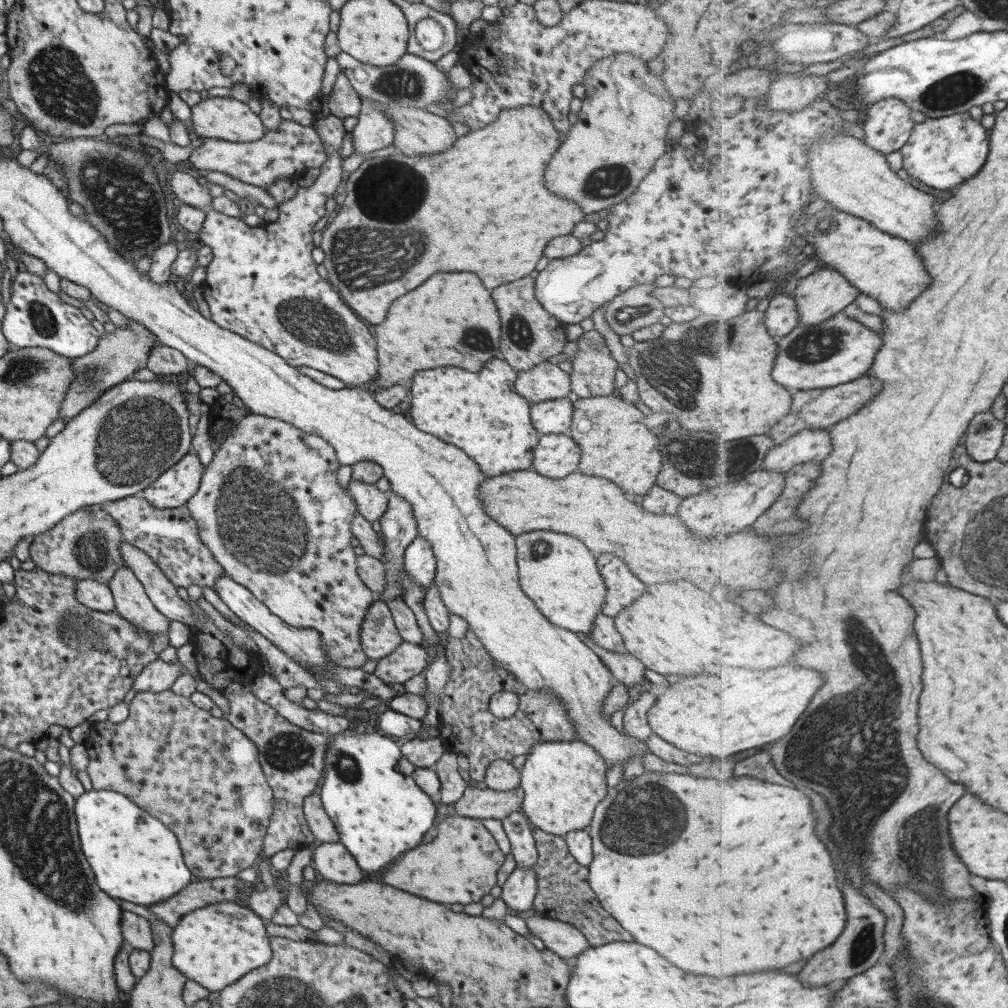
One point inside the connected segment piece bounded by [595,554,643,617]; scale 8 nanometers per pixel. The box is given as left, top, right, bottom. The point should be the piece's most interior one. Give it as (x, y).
(622, 587)

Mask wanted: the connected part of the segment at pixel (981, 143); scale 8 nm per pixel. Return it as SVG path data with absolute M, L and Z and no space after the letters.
M963 112L943 118L927 117L916 124L908 144L900 152L904 154L904 170L911 177L929 187L952 192L985 167L990 153L990 141L987 128L977 122L971 112Z

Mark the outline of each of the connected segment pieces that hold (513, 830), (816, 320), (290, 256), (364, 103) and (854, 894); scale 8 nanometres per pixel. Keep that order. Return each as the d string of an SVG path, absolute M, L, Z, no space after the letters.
M519 810L509 813L501 820L502 829L510 844L510 853L517 869L531 869L536 864L537 851L531 826Z
M830 266L801 278L793 292L799 306L800 326L813 327L829 320L855 302L859 294L857 286Z
M332 115L321 120L314 119L313 126L324 142L328 152L327 160L323 162L321 173L311 186L297 187L293 196L277 204L276 220L251 227L245 225L239 217L229 217L213 210L211 205L204 209L204 221L198 232L199 240L211 249L213 257L205 267L202 293L210 312L210 320L219 328L235 332L241 338L263 346L265 350L283 358L289 366L313 368L338 378L346 386L364 388L372 383L377 375L377 352L372 332L348 306L345 306L330 283L319 277L316 264L311 259L311 250L314 248L311 233L313 225L324 216L325 201L334 195L335 188L344 179L342 159L336 150L341 145L345 130L342 120Z
M347 52L336 55L339 72L347 77L349 84L360 98L358 122L351 130L351 144L355 155L369 155L392 145L392 125L386 116L386 108L421 108L427 105L450 106L457 89L447 79L447 72L437 69L434 62L413 54L401 55L391 66L370 66L351 58Z
M851 884L845 888L845 898L849 900L849 928L845 928L845 936L833 944L833 948L825 948L813 956L813 960L799 974L799 980L809 986L838 985L857 976L884 959L886 951L885 931L888 917L879 910L875 903L865 894L859 894Z

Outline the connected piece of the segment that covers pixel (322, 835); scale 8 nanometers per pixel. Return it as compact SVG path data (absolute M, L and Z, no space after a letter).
M319 795L305 796L302 804L303 818L317 842L338 842L339 834L321 806Z

